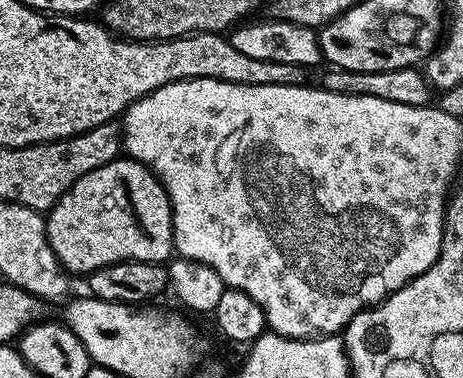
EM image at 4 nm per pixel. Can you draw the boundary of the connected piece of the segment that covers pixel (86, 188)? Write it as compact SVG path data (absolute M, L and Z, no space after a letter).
M121 155L116 161L109 161L103 167L95 167L95 171L87 171L87 175L75 179L70 189L48 210L45 234L61 268L70 275L88 275L96 269L117 265L121 261L165 263L174 252L173 205L167 191L161 186L161 181L142 161L134 161Z

